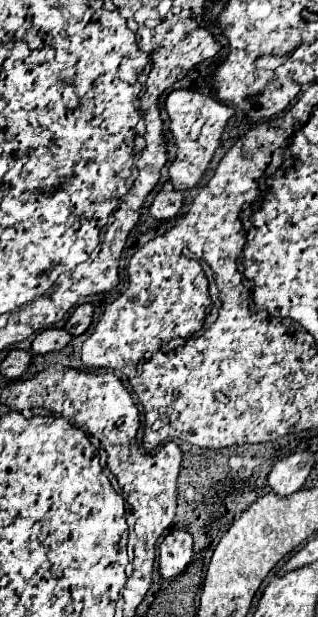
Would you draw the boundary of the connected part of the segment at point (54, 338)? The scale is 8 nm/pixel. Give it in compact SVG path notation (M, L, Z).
M47 328L33 340L33 352L35 354L47 354L53 350L61 350L71 340L71 334L61 328Z

